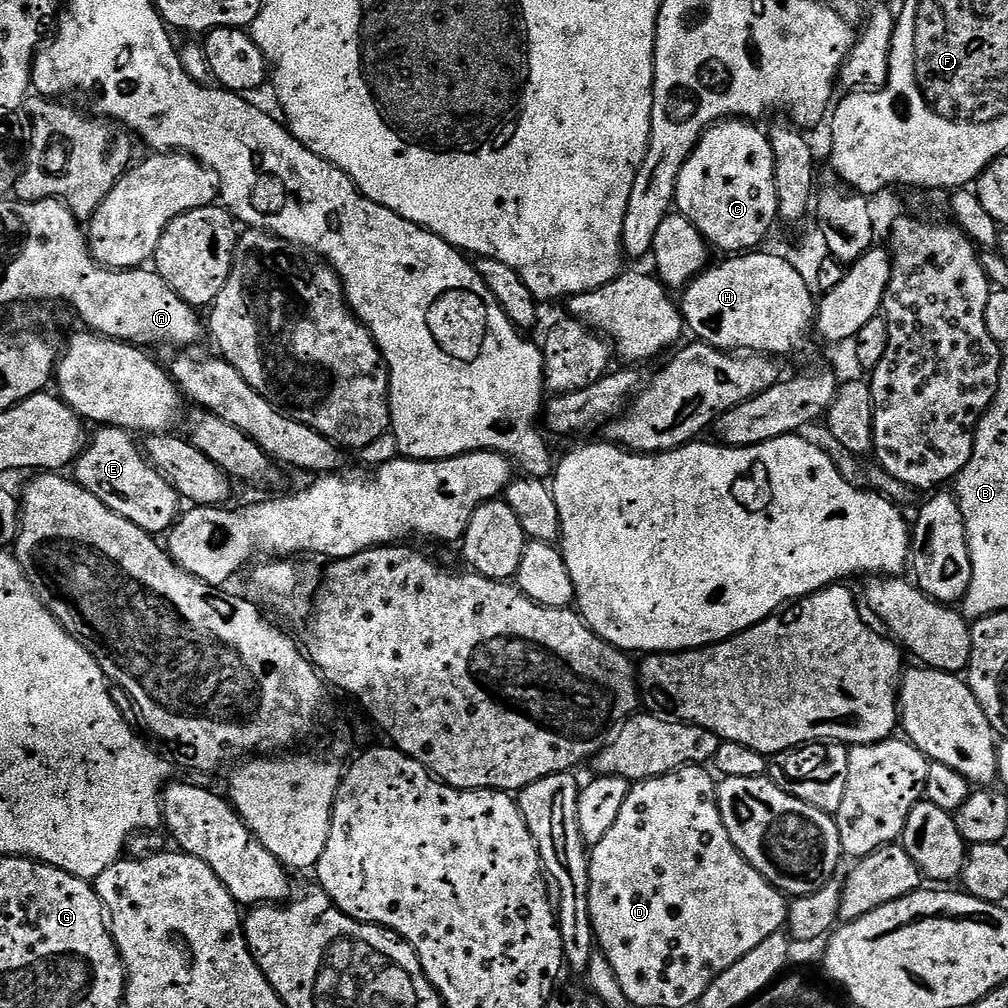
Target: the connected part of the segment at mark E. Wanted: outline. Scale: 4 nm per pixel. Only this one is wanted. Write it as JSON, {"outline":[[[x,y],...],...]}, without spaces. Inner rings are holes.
{"outline":[[[100,426],[95,431],[96,433],[93,436],[91,433],[84,451],[74,461],[74,469],[76,468],[74,479],[76,483],[81,484],[90,494],[94,494],[94,498],[98,498],[98,502],[106,505],[111,512],[134,522],[134,526],[153,534],[167,533],[182,512],[182,507],[180,508],[182,498],[176,493],[174,486],[148,461],[141,445],[132,441],[135,440],[133,433],[123,428],[111,426]]]}

